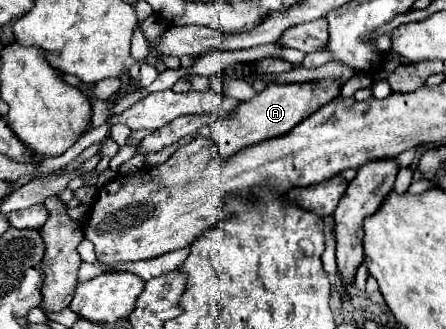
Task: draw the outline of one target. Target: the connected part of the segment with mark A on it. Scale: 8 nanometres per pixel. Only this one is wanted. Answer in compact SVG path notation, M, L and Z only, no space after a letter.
M324 79L324 81L314 81L314 83L292 83L292 85L266 85L264 91L260 91L256 97L250 101L244 101L236 107L234 115L228 119L218 119L210 125L212 137L218 145L218 153L222 159L232 157L244 147L262 143L272 137L286 135L290 129L294 129L300 121L304 121L308 115L318 111L322 105L338 97L340 85L334 79Z

